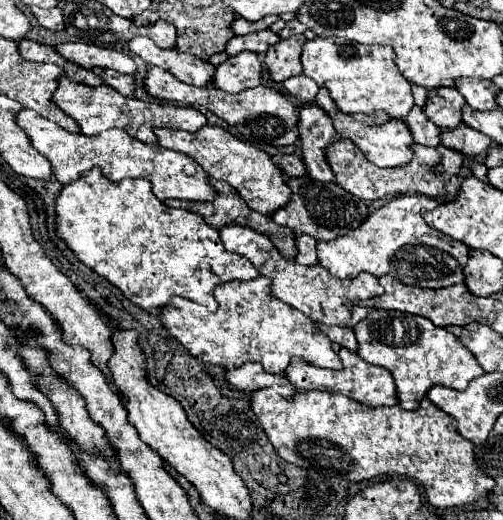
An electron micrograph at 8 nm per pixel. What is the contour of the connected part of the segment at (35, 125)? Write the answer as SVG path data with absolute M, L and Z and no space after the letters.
M23 109L17 115L17 123L25 129L27 137L31 139L31 145L41 153L47 155L47 159L53 165L53 173L59 183L67 185L75 181L83 171L91 167L99 167L103 175L111 181L121 181L121 179L147 179L153 183L153 193L161 199L189 199L189 201L211 201L215 199L215 187L209 183L211 177L195 163L189 155L171 151L159 145L149 145L143 141L137 141L135 137L127 135L123 129L109 129L103 131L101 135L87 137L87 135L73 135L59 127L57 123L51 123L49 119L43 119L37 111Z

